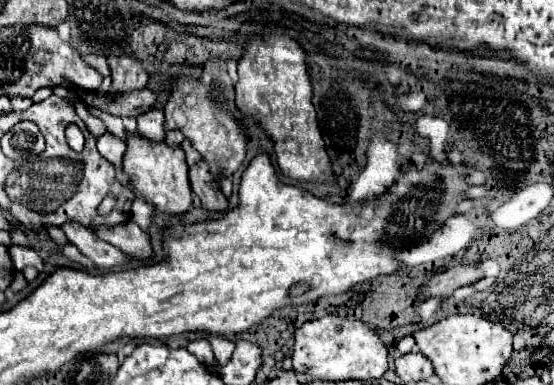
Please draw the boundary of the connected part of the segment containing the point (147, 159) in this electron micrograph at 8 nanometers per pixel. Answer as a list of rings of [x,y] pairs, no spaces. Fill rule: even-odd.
[[[127,132],[125,144],[127,150],[123,154],[123,172],[129,176],[129,182],[133,184],[137,194],[153,202],[155,208],[161,212],[171,212],[171,214],[187,212],[193,200],[191,200],[185,152],[179,146],[171,148],[165,142],[151,142],[135,132]]]

